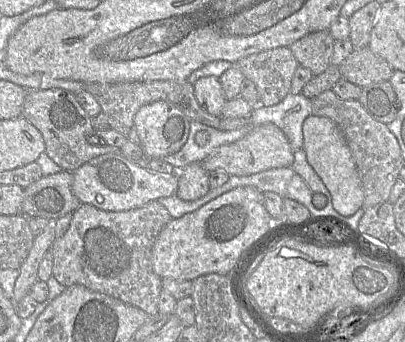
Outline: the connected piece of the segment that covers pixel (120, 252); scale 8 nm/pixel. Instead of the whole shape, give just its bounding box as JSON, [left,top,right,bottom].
[50,200,172,316]

